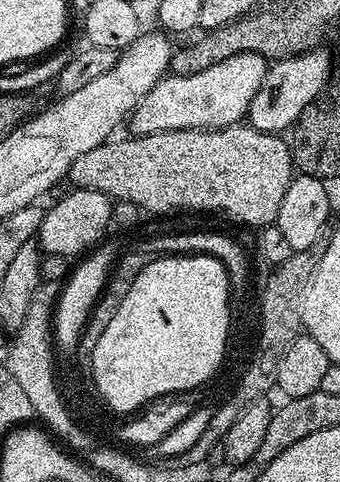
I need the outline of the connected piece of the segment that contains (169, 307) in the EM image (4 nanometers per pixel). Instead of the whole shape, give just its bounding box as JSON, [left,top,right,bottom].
[92,254,227,413]

